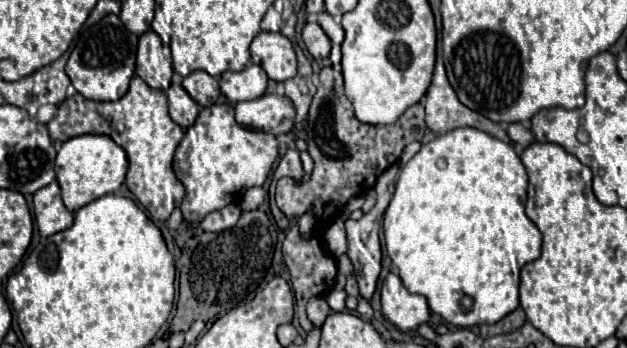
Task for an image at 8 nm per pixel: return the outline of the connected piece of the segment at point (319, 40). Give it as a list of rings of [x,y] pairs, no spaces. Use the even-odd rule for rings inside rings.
[[[308,22],[302,30],[302,40],[308,48],[308,52],[320,60],[320,58],[328,58],[330,56],[330,38],[324,34],[324,30],[316,24],[316,22]]]

